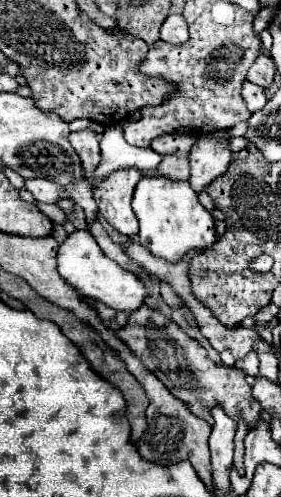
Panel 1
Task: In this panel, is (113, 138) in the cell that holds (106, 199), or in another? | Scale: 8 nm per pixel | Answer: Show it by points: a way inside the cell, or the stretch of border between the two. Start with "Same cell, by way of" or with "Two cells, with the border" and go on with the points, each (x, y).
Two cells, with the border (95, 182), (101, 181), (102, 179), (104, 179), (105, 176), (112, 174), (114, 171), (124, 170), (125, 168), (138, 168), (140, 171), (142, 171)

